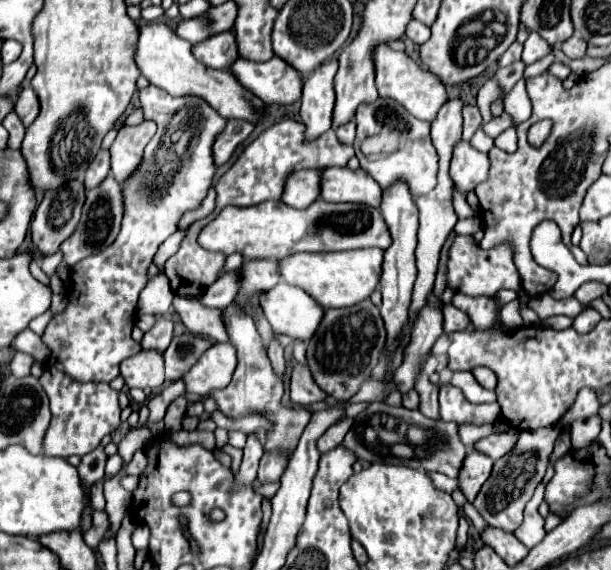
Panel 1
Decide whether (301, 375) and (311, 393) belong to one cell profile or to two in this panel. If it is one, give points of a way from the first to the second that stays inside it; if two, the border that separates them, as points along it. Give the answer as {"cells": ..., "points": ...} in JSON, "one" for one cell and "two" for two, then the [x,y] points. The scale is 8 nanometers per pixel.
{"cells":"one","points":[[308,384]]}

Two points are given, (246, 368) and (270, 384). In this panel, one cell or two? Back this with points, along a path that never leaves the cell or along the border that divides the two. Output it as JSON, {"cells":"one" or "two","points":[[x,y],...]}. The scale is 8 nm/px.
{"cells":"one","points":[[256,376]]}

